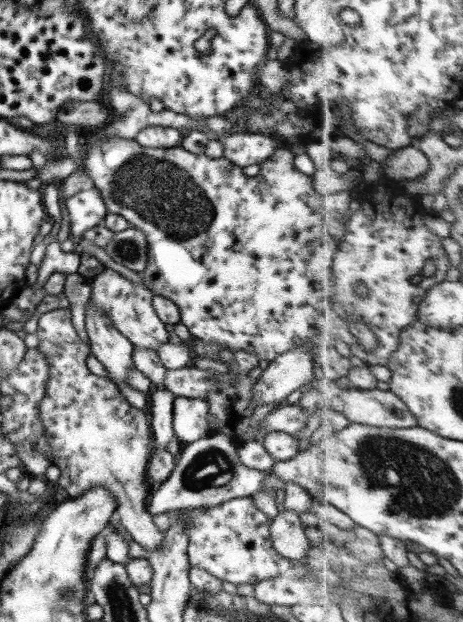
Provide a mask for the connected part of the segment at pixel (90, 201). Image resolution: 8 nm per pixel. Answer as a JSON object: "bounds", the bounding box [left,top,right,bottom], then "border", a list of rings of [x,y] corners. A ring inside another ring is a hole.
{"bounds":[65,187,107,240],"border":[[[94,187],[78,192],[65,201],[70,219],[70,237],[80,240],[85,231],[97,226],[107,214],[99,189]]]}

